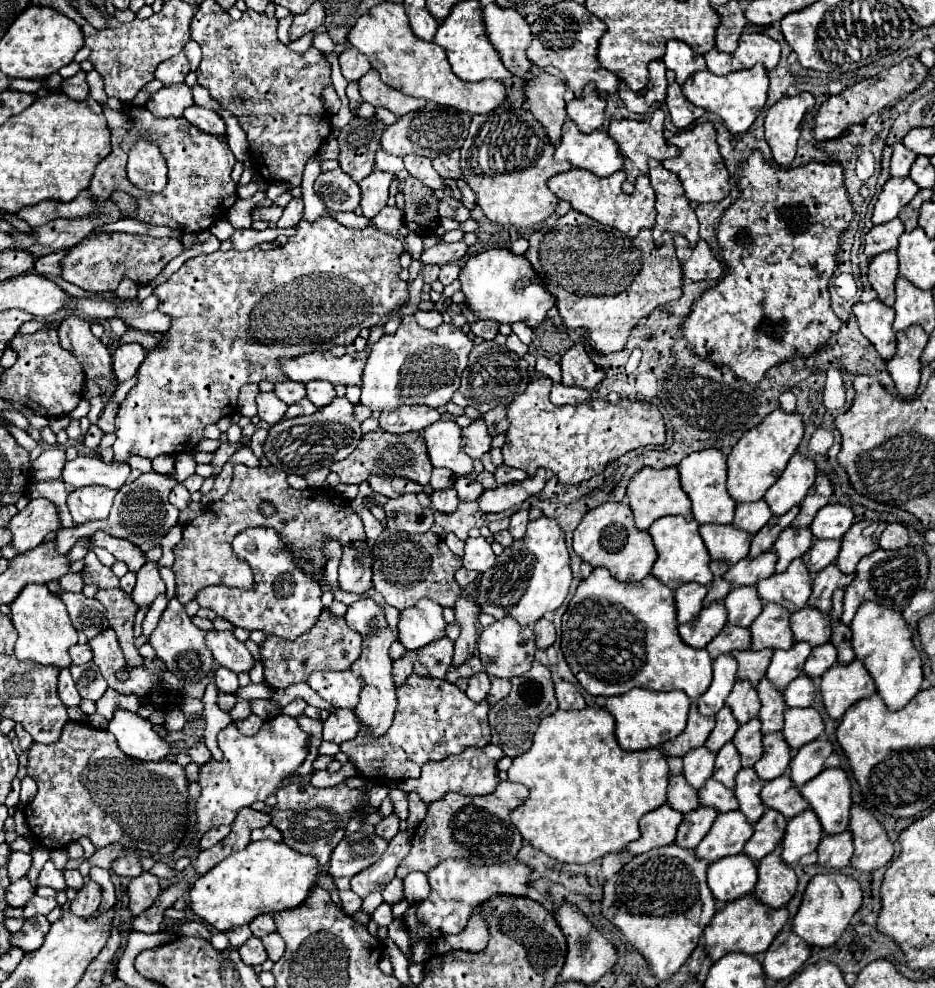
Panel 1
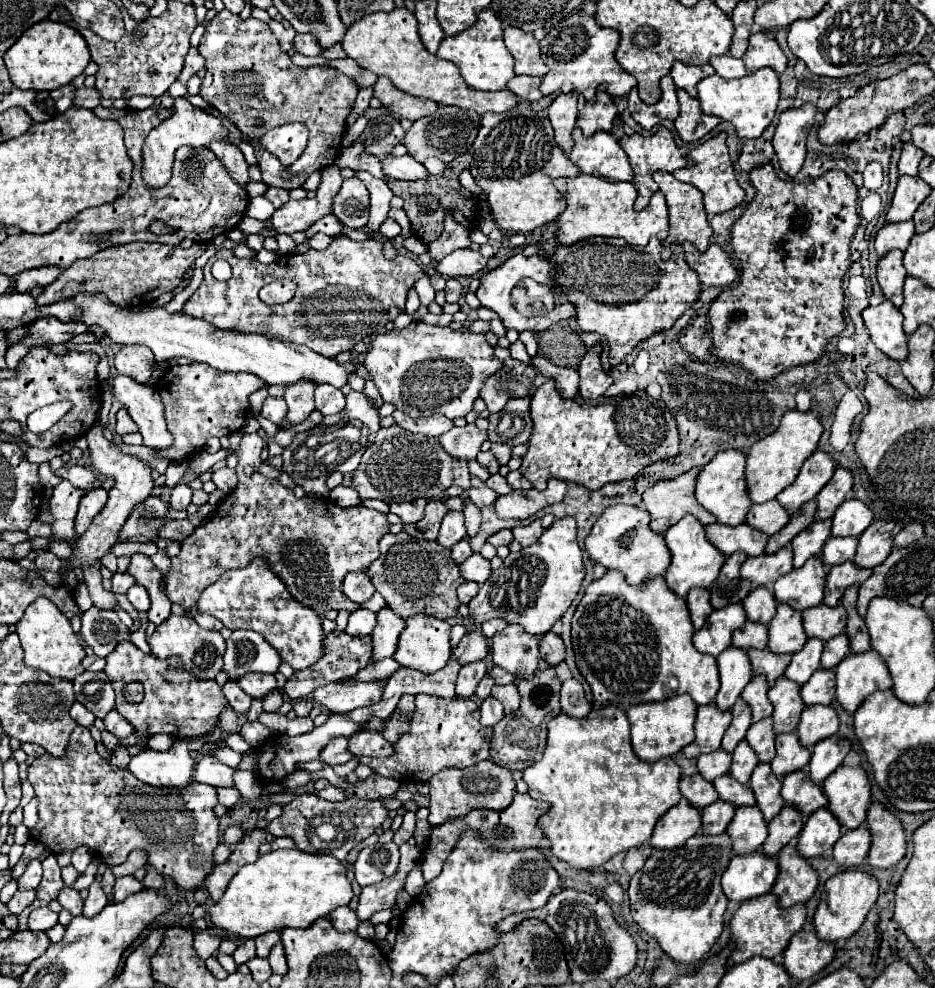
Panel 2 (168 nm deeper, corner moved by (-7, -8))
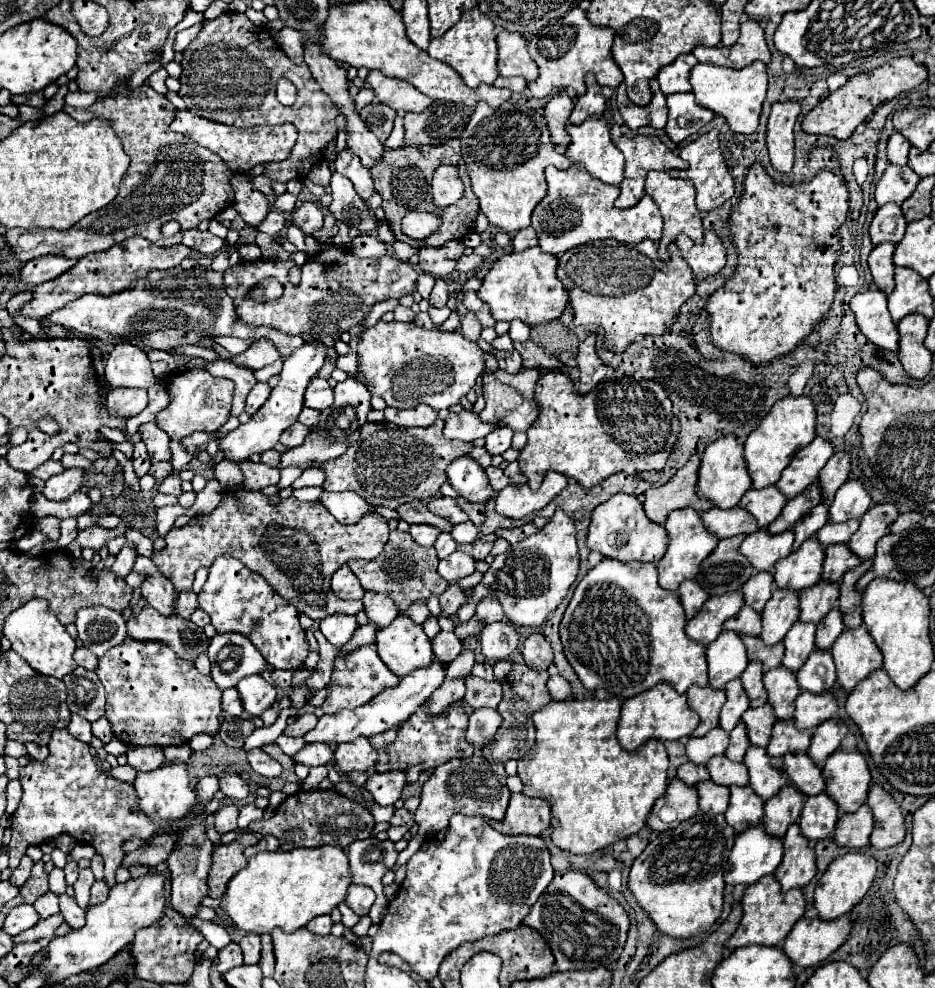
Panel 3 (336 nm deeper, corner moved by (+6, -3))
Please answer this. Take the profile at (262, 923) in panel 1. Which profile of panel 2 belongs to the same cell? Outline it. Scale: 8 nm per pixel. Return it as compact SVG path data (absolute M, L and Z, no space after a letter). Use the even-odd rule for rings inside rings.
M267 932L265 936L257 936L255 946L257 946L257 956L267 958L269 950L279 942L279 932Z

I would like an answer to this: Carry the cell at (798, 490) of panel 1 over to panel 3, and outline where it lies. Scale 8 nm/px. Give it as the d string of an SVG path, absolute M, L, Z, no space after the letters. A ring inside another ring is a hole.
M816 437L810 445L800 449L790 461L790 465L782 471L782 477L776 483L780 493L786 499L792 499L808 485L812 485L818 479L818 473L822 471L826 461L832 457L832 453L832 443L822 437Z

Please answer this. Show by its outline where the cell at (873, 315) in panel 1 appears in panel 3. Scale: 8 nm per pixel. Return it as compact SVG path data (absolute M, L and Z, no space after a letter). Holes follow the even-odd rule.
M868 289L858 293L850 301L850 309L856 315L856 325L860 333L878 345L880 349L898 351L898 329L890 319L886 307L886 295L878 289Z

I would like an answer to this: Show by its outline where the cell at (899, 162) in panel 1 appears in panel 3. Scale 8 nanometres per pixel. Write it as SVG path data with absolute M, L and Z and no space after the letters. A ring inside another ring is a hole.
M892 133L890 139L888 139L888 161L892 165L906 165L908 163L908 151L910 151L910 141L900 135L900 133Z

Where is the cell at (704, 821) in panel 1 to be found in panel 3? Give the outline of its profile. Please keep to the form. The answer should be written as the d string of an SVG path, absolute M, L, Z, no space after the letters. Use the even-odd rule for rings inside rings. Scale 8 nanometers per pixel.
M706 781L706 783L700 783L696 789L698 789L698 805L704 815L718 815L726 811L728 799L730 799L728 787Z

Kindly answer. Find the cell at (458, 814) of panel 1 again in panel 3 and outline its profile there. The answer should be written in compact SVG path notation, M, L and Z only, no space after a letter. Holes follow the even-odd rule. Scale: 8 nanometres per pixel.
M512 793L504 819L486 821L492 829L504 835L542 835L550 827L550 805L544 799Z

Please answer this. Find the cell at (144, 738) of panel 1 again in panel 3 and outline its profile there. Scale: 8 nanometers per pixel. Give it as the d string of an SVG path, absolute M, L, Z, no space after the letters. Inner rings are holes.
M184 761L164 763L152 771L138 771L134 779L134 789L140 797L140 809L144 809L146 815L152 817L154 821L184 817L196 799L194 791L188 785L188 765Z

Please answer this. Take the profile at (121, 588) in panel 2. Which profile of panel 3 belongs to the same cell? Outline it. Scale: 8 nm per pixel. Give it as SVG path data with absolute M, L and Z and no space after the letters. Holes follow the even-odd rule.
M126 543L126 545L122 547L122 551L116 555L116 561L114 561L114 565L110 567L110 571L112 571L114 575L126 577L126 575L132 571L134 559L136 559L136 551L134 551L134 545L132 545L132 543Z

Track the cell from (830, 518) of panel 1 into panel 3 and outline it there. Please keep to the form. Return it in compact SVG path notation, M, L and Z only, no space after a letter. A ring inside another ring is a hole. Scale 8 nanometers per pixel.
M848 481L836 491L836 497L828 507L830 521L844 523L850 519L860 519L870 509L870 505L872 501L864 485L860 481Z

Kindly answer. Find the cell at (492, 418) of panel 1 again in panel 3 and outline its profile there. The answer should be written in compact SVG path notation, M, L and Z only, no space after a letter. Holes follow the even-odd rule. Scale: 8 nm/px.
M522 367L516 375L506 371L496 371L482 379L486 407L480 411L480 419L484 423L496 423L496 427L508 427L512 431L526 431L538 417L538 407L534 403L534 385L540 377L540 369Z

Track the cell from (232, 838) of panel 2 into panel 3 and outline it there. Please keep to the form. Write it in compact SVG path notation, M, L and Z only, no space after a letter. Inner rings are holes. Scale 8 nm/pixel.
M222 805L216 811L216 831L218 833L228 833L236 829L236 819L238 819L238 807L236 805Z

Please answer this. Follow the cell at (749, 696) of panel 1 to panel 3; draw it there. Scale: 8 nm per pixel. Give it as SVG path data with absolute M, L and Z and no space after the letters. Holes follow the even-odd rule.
M758 661L748 663L748 667L740 675L740 681L750 699L750 707L760 707L766 703L766 689L762 685L762 665Z

